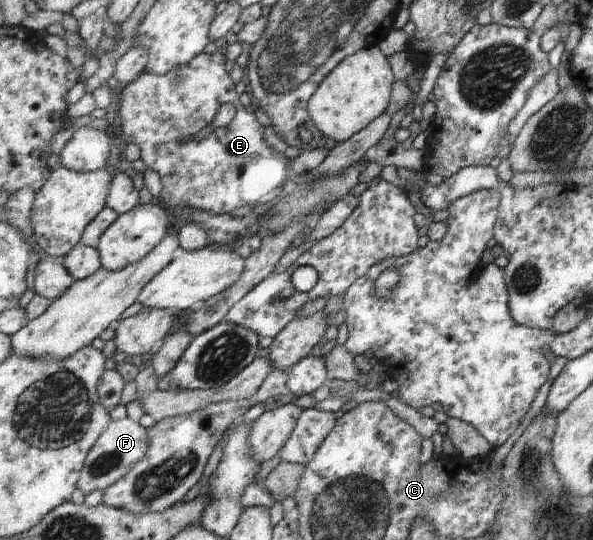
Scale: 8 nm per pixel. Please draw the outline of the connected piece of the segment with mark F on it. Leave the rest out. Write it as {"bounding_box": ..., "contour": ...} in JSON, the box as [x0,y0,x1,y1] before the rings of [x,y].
{"bounding_box":[78,417,149,497],"contour":[[[128,417],[119,421],[111,421],[110,426],[99,437],[98,443],[95,443],[95,447],[91,449],[87,457],[78,482],[78,489],[85,497],[95,491],[107,490],[111,485],[124,479],[125,475],[129,475],[135,469],[135,465],[147,455],[147,451],[149,451],[148,429]]]}

